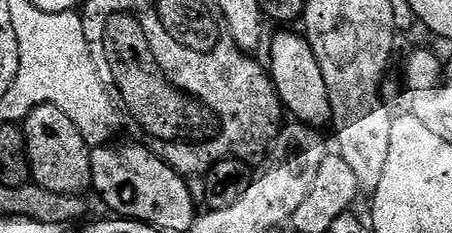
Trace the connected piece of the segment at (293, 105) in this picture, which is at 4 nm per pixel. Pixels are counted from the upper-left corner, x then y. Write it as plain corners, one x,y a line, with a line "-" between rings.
284,29
281,35
276,35
272,39
272,67
270,63
270,74
272,83
276,87
276,92
280,98
280,103
283,105
285,112
293,120
310,121
311,126
320,129
323,128
323,123
331,124
332,106
330,105
330,93
326,93
326,81
322,77
322,69
318,65
318,61
314,57
312,47
308,43
307,38
303,34
295,35
295,30

